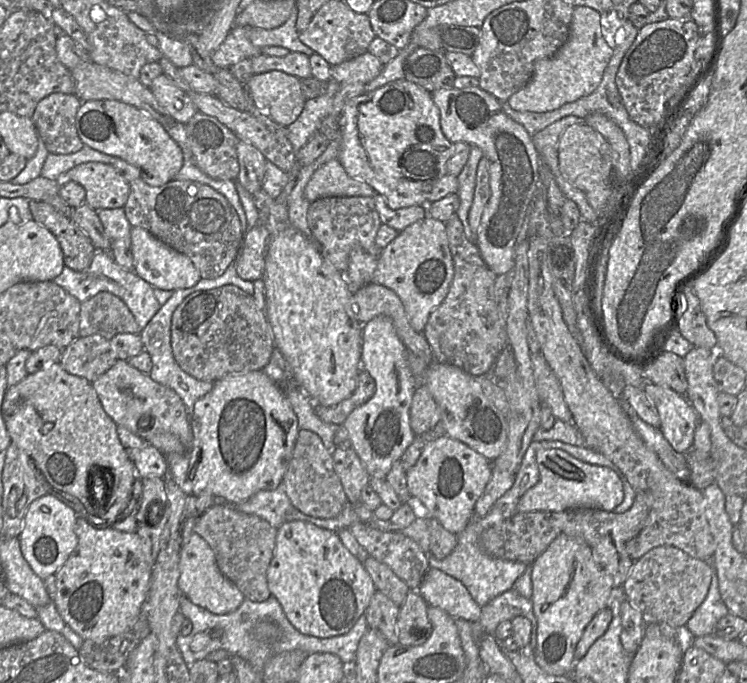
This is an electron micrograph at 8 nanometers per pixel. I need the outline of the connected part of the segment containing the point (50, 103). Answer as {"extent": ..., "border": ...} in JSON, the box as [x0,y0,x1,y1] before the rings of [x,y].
{"extent":[31,93,84,154],"border":[[[52,93],[37,104],[31,119],[49,153],[70,154],[84,146],[75,127],[81,103],[75,94]]]}

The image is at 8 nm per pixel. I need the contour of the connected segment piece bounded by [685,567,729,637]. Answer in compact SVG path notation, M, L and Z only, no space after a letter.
M713 567L707 596L685 626L694 637L711 635L714 634L717 622L728 613L729 610L720 595L718 577Z

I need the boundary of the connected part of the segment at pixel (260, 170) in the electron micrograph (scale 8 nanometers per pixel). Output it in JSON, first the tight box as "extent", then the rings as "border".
{"extent":[236,140,266,195],"border":[[[239,140],[236,146],[239,162],[238,181],[253,195],[262,189],[266,158],[254,146]]]}

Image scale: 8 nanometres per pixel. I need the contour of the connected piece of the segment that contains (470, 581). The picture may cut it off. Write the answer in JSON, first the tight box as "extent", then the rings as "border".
{"extent":[428,479,527,607],"border":[[[521,479],[514,481],[512,487],[495,501],[485,516],[471,517],[465,529],[457,535],[457,545],[454,550],[446,558],[438,560],[430,553],[428,554],[429,567],[436,568],[459,580],[480,607],[485,606],[502,593],[511,590],[514,582],[524,573],[527,567],[526,564],[521,562],[490,557],[479,547],[479,538],[485,529],[518,512],[516,510],[517,503],[526,492],[526,488],[520,486],[520,482]]]}

